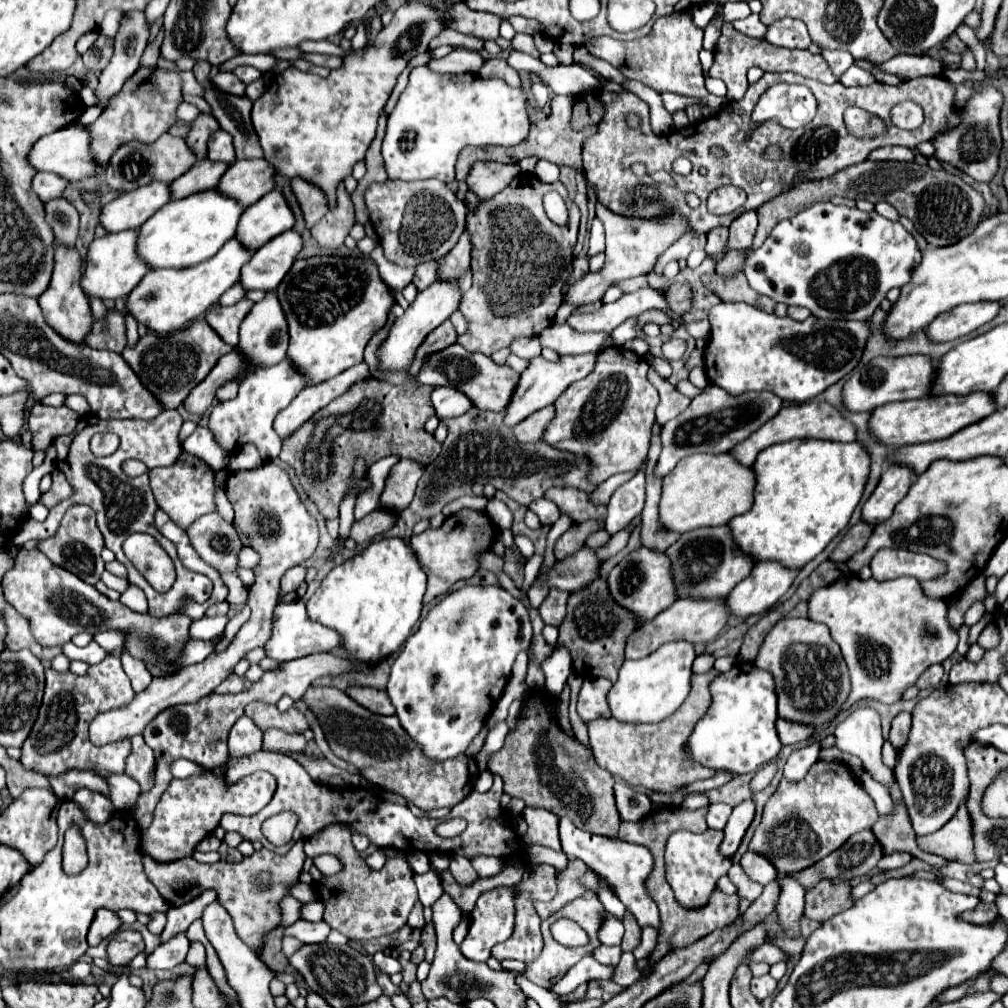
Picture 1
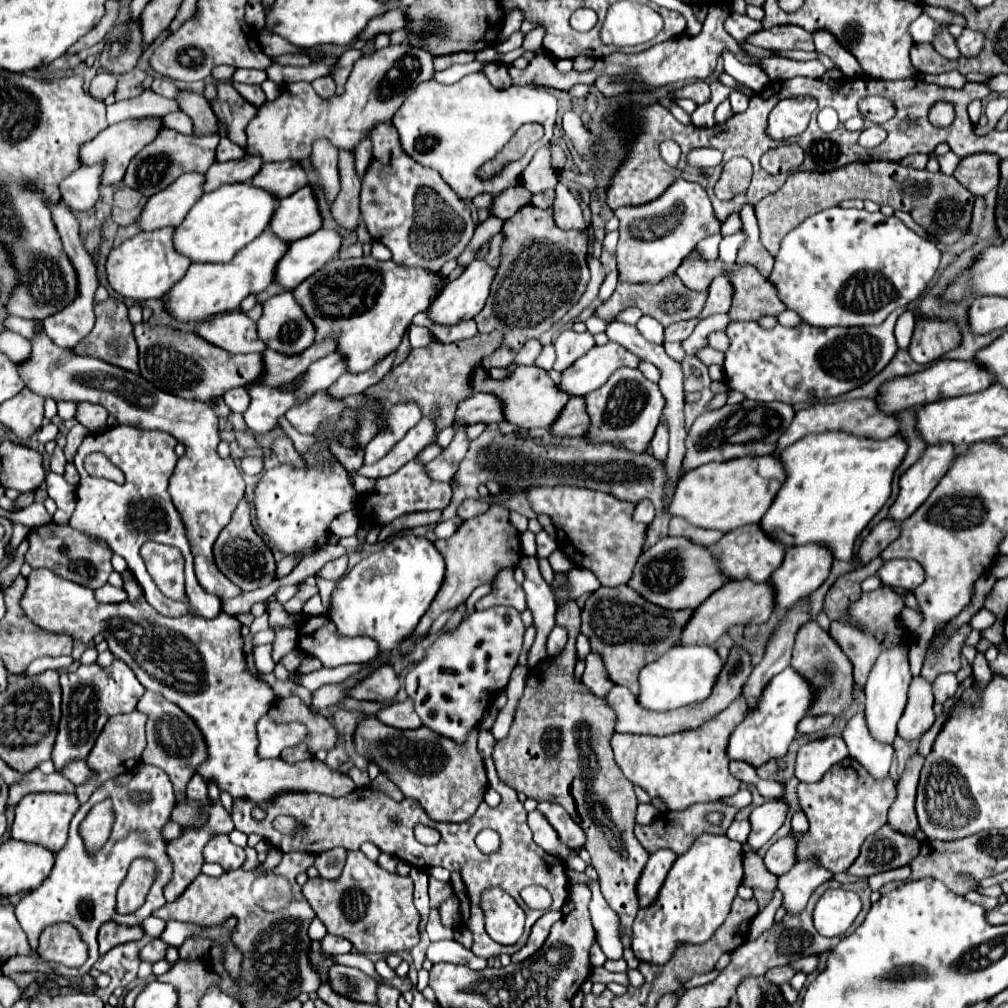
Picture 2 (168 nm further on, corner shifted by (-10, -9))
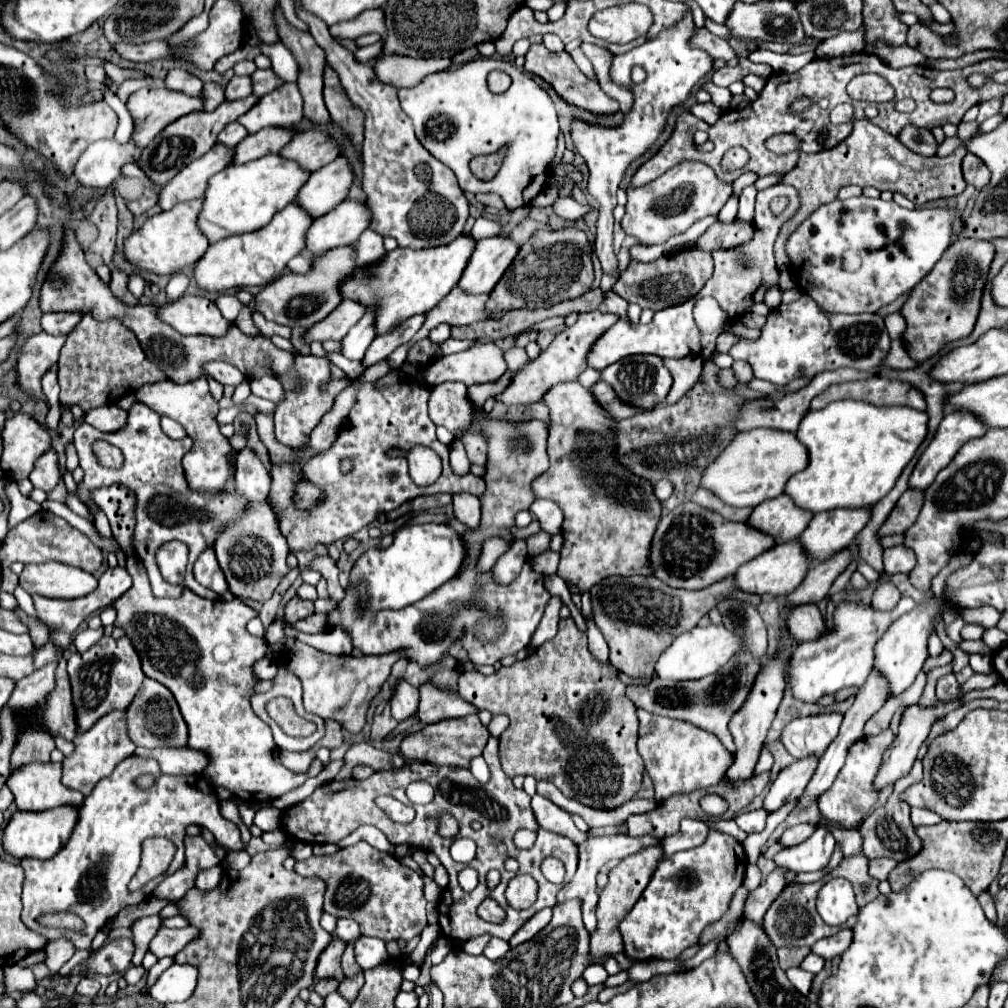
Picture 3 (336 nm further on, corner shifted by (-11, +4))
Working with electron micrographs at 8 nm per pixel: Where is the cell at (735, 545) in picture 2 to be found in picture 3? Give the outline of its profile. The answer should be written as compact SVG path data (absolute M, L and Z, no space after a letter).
M779 495L777 499L767 499L757 505L745 523L755 531L773 537L775 543L787 543L803 533L811 517L811 513L795 507L787 495Z

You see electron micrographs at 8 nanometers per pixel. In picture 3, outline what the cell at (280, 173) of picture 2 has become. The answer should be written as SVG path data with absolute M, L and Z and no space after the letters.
M305 131L297 133L279 153L291 161L297 161L309 173L321 169L323 165L331 163L339 155L337 143L321 131Z

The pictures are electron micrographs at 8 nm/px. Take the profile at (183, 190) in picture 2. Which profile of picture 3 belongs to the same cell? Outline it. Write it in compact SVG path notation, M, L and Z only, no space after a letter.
M215 145L203 157L183 167L167 185L161 187L157 205L167 211L181 201L201 199L209 177L225 169L229 163L231 163L231 151L223 145Z

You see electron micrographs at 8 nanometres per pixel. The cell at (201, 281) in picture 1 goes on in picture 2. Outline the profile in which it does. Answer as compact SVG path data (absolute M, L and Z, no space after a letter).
M272 230L262 232L254 242L244 246L230 262L226 264L190 264L186 276L172 286L168 292L168 312L178 322L202 322L208 316L234 312L240 302L250 294L264 292L276 274L276 266L288 250L288 242L272 234Z

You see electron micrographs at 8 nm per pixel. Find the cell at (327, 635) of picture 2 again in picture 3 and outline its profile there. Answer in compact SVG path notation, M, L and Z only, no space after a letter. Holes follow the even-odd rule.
M523 565L521 575L511 585L497 585L489 579L483 581L483 575L477 575L475 569L467 569L441 585L435 593L427 595L423 601L409 605L399 611L385 611L385 613L365 613L359 615L355 609L355 593L347 593L347 597L329 613L329 629L341 627L355 649L363 651L365 655L383 655L393 651L405 651L407 659L415 659L421 667L433 665L447 655L447 647L459 639L461 629L465 629L463 647L469 651L469 657L477 665L493 665L495 661L503 659L505 655L517 653L525 649L541 621L543 609L549 601L549 593L543 587L543 575L535 573L529 565ZM501 609L507 621L507 633L495 645L483 645L475 641L473 627L483 613L495 613Z

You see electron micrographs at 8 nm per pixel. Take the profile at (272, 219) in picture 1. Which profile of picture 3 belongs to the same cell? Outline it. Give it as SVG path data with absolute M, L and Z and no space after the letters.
M337 157L333 163L313 171L307 183L297 193L297 205L303 207L313 219L335 209L351 187L353 173L343 157Z

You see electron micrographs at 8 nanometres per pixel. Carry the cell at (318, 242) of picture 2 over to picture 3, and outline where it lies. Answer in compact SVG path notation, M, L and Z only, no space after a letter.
M343 201L333 211L317 217L307 231L305 249L311 255L321 255L325 251L345 247L359 239L359 235L369 227L369 213L363 203Z

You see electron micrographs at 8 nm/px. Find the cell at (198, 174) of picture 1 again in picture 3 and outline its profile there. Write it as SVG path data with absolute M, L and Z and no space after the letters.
M267 127L263 131L247 135L235 147L235 155L233 155L231 163L241 165L241 163L249 163L249 161L261 159L265 155L279 153L283 149L283 145L287 145L291 141L291 137L293 137L293 131L279 129L279 127Z

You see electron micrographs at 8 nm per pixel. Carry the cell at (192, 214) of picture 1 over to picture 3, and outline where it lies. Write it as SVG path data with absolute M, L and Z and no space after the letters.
M281 155L261 157L247 165L229 165L209 179L197 227L209 243L217 243L235 233L251 233L271 221L271 217L291 203L309 173Z

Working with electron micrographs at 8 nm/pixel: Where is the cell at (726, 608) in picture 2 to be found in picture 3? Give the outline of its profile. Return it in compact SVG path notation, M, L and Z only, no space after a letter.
M795 541L775 545L763 555L755 557L753 561L739 567L735 577L735 587L745 593L759 593L759 595L771 595L771 597L785 597L789 595L805 577L807 573L807 555L803 553L801 545Z

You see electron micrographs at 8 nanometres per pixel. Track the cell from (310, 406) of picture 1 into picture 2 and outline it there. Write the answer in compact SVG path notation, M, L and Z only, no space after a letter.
M390 352L384 360L380 360L378 364L374 364L372 370L366 370L362 374L342 374L330 388L328 392L336 398L344 398L344 396L350 396L350 394L360 394L364 392L366 388L374 386L376 382L380 382L384 378L384 374L392 368L392 362L396 358L396 352Z

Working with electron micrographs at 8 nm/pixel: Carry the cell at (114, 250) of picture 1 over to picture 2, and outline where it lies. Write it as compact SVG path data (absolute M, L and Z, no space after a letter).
M166 226L154 232L140 232L110 252L106 262L108 280L122 298L130 298L134 302L162 298L170 286L174 286L186 274L190 260L182 254L176 254L172 234L174 226Z

